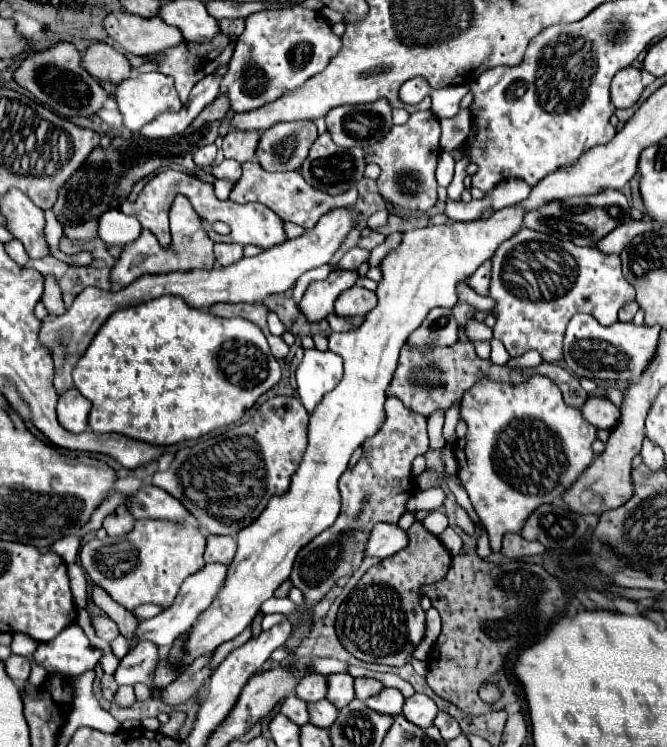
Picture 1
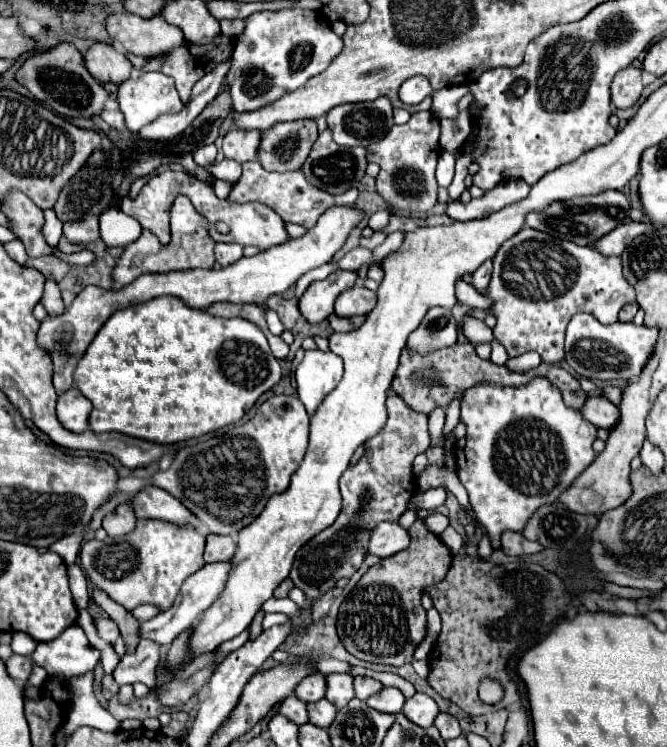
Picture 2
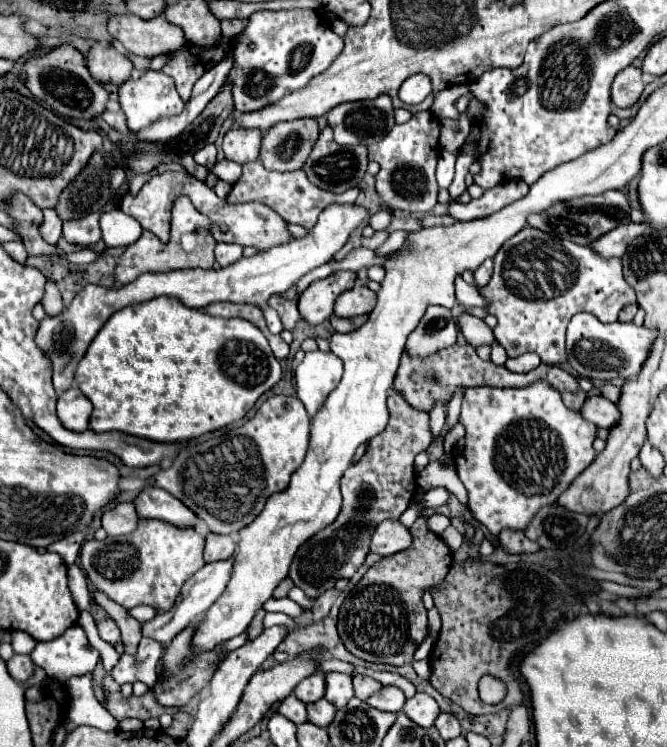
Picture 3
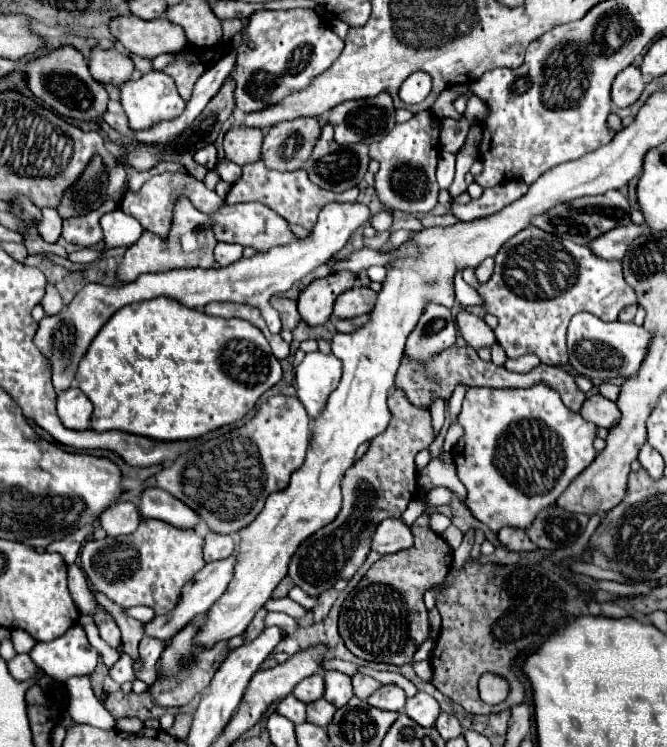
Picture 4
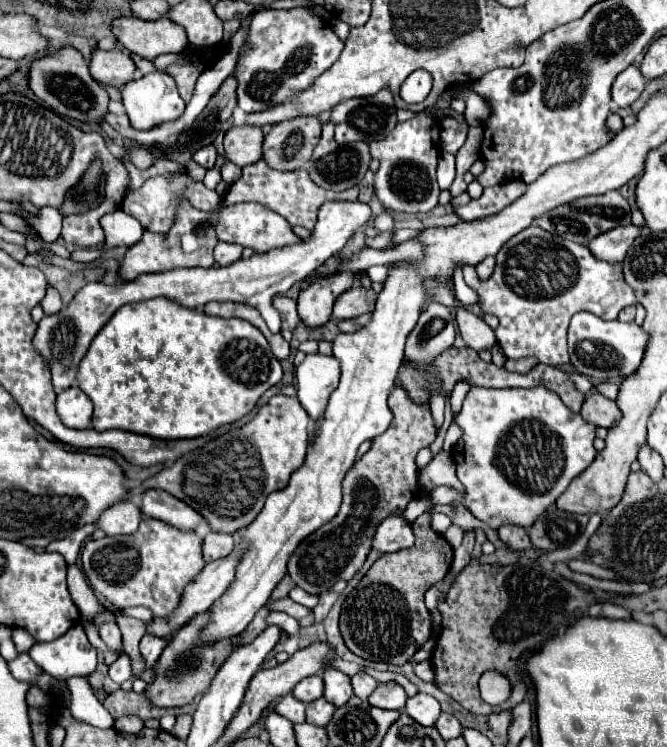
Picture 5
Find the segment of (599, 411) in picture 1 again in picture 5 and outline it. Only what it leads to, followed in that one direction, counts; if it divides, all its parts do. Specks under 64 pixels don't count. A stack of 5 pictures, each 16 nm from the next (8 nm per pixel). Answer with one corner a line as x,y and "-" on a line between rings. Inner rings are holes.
602,394
588,396
582,404
580,414
582,414
584,420
588,420
596,426
602,426
602,428
612,428
614,424
618,424
618,420
622,416
616,402
604,398

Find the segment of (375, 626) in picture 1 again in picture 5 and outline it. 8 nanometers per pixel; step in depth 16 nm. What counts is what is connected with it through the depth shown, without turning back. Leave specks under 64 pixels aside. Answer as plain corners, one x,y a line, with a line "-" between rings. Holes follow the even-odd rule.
430,512
412,524
416,544
408,550
380,556
358,586
348,594
340,612
340,634
350,652
364,660
402,666
430,638
432,622
424,606
424,592
444,580
452,564
450,544
430,528

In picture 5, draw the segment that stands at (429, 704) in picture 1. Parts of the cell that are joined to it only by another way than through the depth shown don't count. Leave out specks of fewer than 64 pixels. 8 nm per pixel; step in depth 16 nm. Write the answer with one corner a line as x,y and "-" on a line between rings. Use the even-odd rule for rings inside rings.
418,692
416,696
412,696
412,698
406,700
404,712
406,712
412,720
416,720
418,724
422,724
422,726
434,726
434,722
436,722
438,716
440,716
440,704
438,704
438,700
432,698
430,694

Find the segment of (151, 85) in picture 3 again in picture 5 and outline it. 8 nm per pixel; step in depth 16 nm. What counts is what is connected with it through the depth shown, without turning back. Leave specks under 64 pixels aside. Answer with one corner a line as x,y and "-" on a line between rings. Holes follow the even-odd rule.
150,72
138,80
130,80
128,84
124,84
122,104
126,108
132,128
136,128
136,130
146,130
160,122
176,120
184,112
184,100
178,94
176,82
166,72

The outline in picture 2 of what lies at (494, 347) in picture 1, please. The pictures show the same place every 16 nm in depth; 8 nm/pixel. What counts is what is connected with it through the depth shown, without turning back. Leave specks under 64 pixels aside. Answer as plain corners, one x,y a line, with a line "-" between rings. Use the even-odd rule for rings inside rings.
494,339
494,342
491,342
490,360
494,362
494,364
506,364
508,358
510,358
510,356
508,356
508,352
504,350
504,346
498,340

